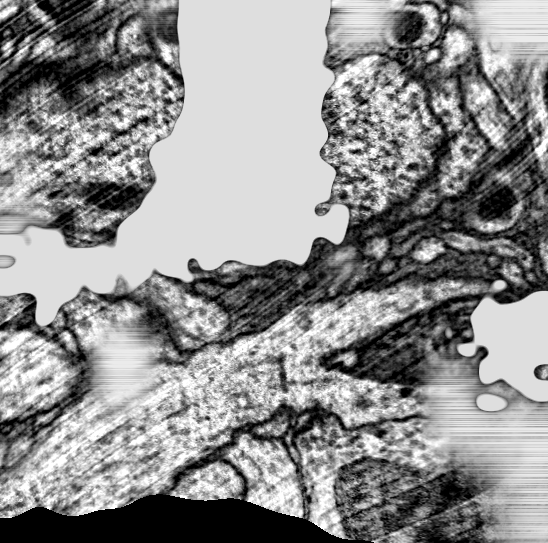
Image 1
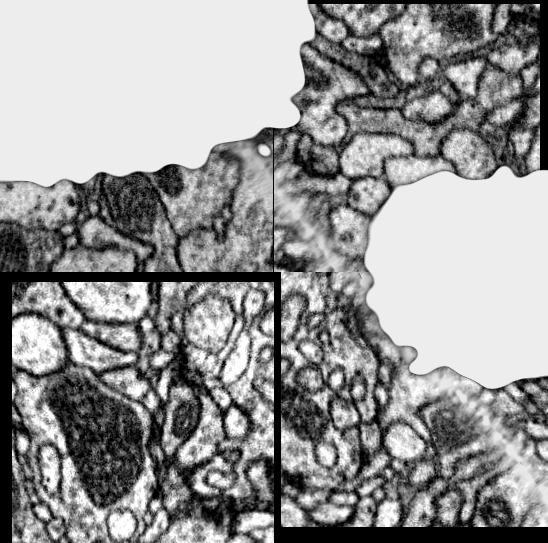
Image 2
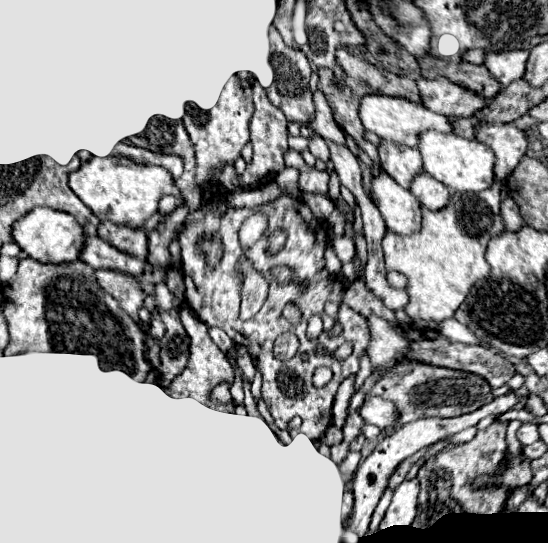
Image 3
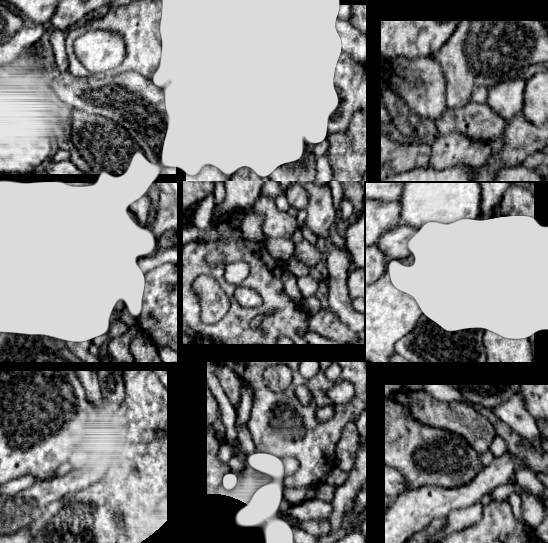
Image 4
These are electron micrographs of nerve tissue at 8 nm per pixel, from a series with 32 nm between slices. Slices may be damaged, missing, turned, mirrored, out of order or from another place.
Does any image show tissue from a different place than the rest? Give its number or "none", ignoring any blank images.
1

